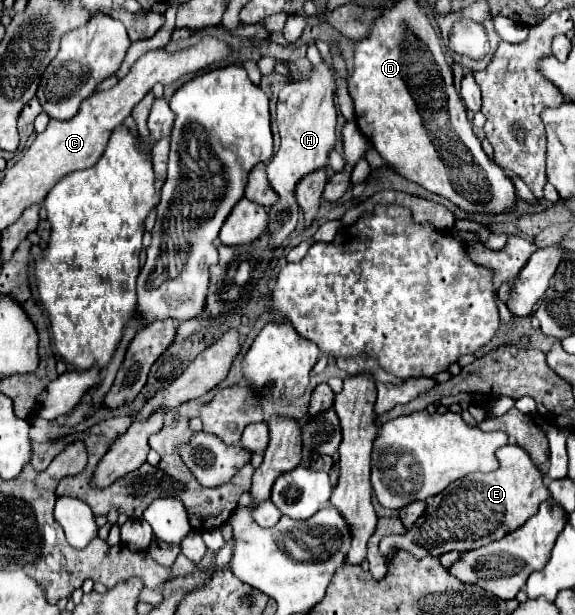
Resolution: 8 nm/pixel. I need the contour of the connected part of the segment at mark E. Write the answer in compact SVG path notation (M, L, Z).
M504 445L496 451L500 469L492 473L474 473L448 485L432 499L426 513L404 535L388 535L380 541L380 551L390 555L390 549L406 549L416 559L426 555L438 557L446 551L470 551L488 545L512 531L526 519L536 515L540 503L554 503L542 471L532 463L530 455L518 445Z

